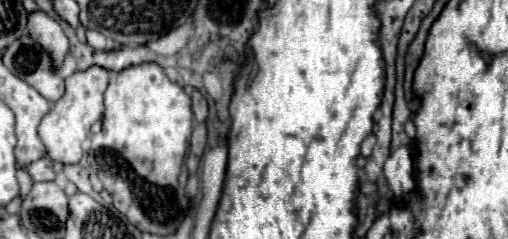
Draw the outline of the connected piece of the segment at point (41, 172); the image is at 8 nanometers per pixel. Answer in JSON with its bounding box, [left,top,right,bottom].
[22,157,56,181]

